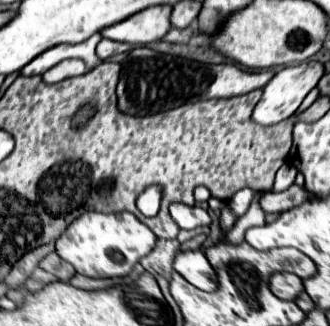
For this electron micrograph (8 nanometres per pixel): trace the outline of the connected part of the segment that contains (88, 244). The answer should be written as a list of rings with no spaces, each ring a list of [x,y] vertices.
[[[86,211],[56,239],[56,253],[74,265],[80,275],[86,277],[124,277],[132,267],[154,249],[154,233],[128,211],[100,213]]]

